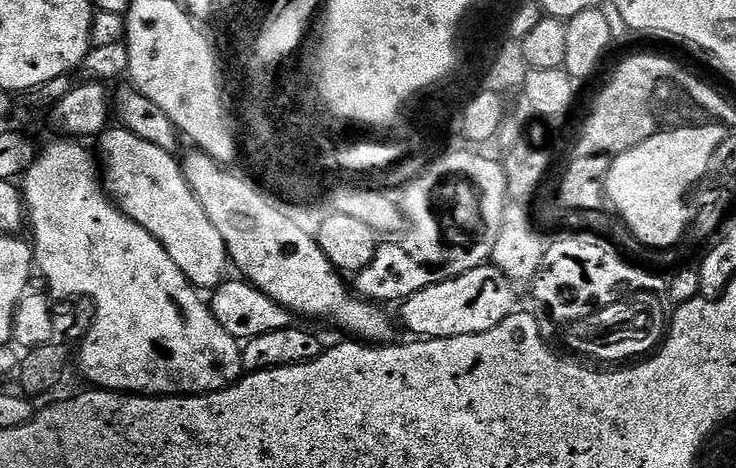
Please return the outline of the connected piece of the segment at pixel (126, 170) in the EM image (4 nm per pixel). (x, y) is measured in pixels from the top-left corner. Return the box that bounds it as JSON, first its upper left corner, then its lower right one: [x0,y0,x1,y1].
[98,126,230,288]

